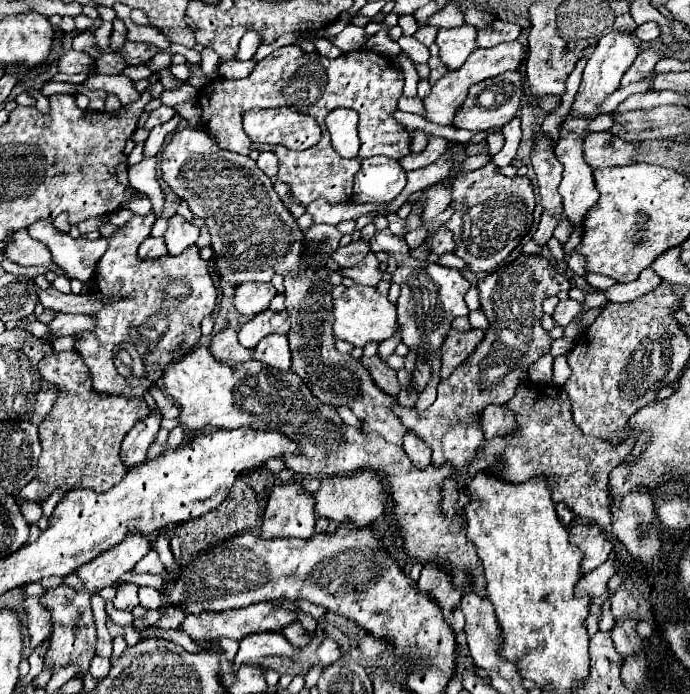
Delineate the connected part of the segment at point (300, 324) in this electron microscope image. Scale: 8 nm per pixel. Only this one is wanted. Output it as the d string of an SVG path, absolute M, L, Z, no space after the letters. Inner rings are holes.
M315 224L309 230L305 230L305 262L309 264L305 274L299 274L299 278L285 278L285 306L289 312L291 328L287 332L289 348L291 348L291 370L301 376L301 380L309 386L313 396L317 396L325 404L337 406L349 406L351 412L363 420L363 432L377 432L387 442L401 446L403 434L407 432L405 426L399 422L399 418L393 414L395 398L381 392L369 372L363 368L359 360L353 356L341 354L335 350L335 338L333 338L333 296L329 284L329 270L321 266L323 262L331 260L331 252L339 246L341 232L335 226L329 224Z

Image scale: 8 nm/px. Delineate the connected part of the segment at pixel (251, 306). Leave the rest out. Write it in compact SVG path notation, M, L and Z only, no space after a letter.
M249 282L243 284L235 290L235 298L233 298L233 306L241 316L253 318L257 314L261 314L263 310L269 308L271 300L275 298L275 288L273 284L263 284L263 282Z

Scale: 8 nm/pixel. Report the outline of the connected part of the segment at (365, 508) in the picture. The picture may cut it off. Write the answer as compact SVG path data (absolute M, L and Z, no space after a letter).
M363 470L363 472L355 472L351 476L341 476L341 478L323 478L321 480L321 488L317 492L313 492L315 498L315 508L317 514L327 518L333 524L343 524L343 522L353 522L353 526L361 528L361 526L369 526L371 522L375 522L375 518L379 518L385 510L385 500L389 498L389 494L385 492L385 488L381 486L381 478L375 472Z

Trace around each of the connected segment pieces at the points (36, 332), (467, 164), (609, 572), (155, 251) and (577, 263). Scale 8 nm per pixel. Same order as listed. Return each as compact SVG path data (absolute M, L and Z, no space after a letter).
M22 321L21 328L27 330L37 338L46 338L47 336L49 336L48 325L43 324L42 322L39 321L36 321L31 324Z
M477 154L477 156L467 156L463 161L462 167L455 173L455 176L461 172L473 171L485 166L487 160L491 160L491 156L483 156L483 154Z
M607 560L607 562L601 564L597 570L593 570L593 574L587 574L587 576L579 582L579 588L577 588L577 590L581 590L581 594L583 594L583 590L585 590L585 592L589 592L589 596L597 598L597 596L605 594L607 582L609 582L609 578L615 576L615 572L617 572L617 562L615 562L615 560Z
M149 236L145 240L145 244L141 244L141 248L139 248L139 256L141 258L161 258L165 254L167 254L167 246L165 246L163 238Z
M577 250L567 252L567 254L565 254L565 262L569 264L569 268L571 268L577 276L585 276L585 274L587 274L587 268L585 268L585 258L583 258Z

